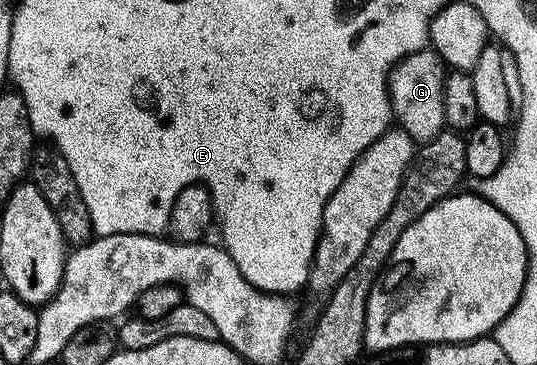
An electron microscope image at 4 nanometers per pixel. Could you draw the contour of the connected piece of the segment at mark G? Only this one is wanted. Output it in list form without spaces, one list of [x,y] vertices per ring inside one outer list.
[[[430,46],[405,56],[390,71],[388,91],[393,119],[402,123],[399,124],[401,131],[408,133],[415,142],[429,142],[443,131],[446,122],[444,86],[447,75],[448,68],[442,55]]]

